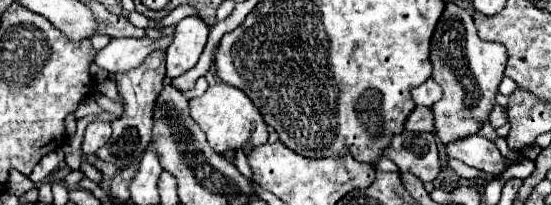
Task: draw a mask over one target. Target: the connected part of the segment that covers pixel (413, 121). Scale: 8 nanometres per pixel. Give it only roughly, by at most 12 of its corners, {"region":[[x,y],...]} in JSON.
{"region":[[417,106],[407,118],[405,130],[433,132],[433,112]]}

